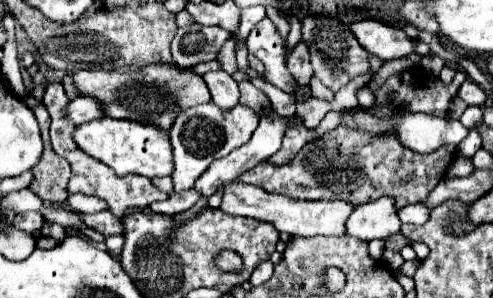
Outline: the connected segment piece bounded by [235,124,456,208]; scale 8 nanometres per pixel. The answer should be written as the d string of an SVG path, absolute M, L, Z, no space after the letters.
M339 124L333 132L305 144L305 148L301 148L291 162L283 166L261 162L235 182L253 184L265 192L283 194L297 200L345 200L365 204L381 196L393 196L397 200L397 208L403 208L429 196L437 182L445 177L447 166L455 154L456 147L452 145L443 146L431 154L417 154L401 146L393 132L373 134Z

